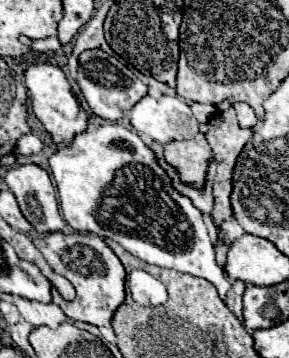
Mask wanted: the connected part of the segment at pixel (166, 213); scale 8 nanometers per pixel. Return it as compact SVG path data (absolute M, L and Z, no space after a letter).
M103 124L95 132L81 132L69 146L61 146L53 156L49 156L49 170L59 192L61 214L75 232L89 232L115 240L147 264L205 278L217 288L219 296L225 298L231 282L225 278L223 268L215 260L215 248L207 232L205 216L191 204L189 198L181 196L171 186L171 178L155 162L153 152L135 132L123 128L121 124Z

